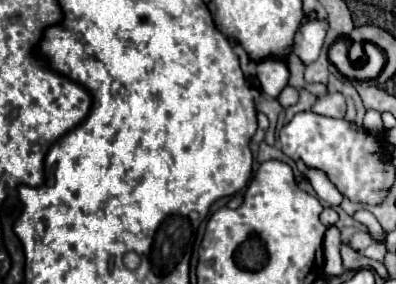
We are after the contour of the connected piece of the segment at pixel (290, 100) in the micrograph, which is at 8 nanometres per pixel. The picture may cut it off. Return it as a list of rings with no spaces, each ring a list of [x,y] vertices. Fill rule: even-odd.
[[[286,86],[286,88],[280,92],[278,102],[280,102],[280,106],[282,106],[282,108],[288,108],[288,106],[296,104],[296,102],[298,102],[298,90],[296,90],[296,88],[292,88],[292,86]]]

